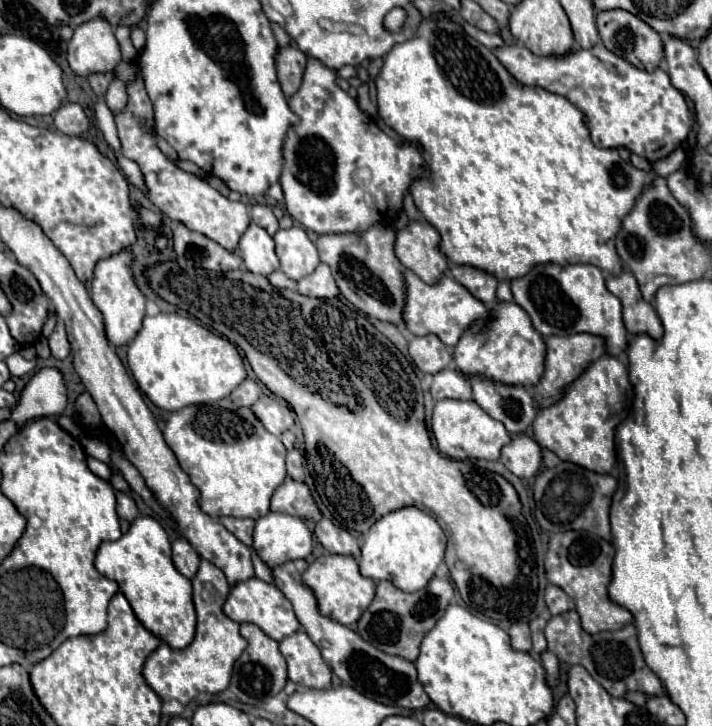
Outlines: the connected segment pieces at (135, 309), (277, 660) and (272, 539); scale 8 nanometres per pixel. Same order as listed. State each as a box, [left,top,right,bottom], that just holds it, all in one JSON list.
[[91,250,145,346],[229,622,287,706],[253,512,313,566]]

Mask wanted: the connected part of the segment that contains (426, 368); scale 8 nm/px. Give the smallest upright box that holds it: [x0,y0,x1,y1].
[409,334,453,374]

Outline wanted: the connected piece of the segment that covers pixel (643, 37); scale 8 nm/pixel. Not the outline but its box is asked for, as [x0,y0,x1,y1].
[597,10,663,72]

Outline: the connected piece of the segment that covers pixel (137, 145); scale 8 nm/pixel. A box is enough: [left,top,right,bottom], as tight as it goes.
[115,68,251,250]

